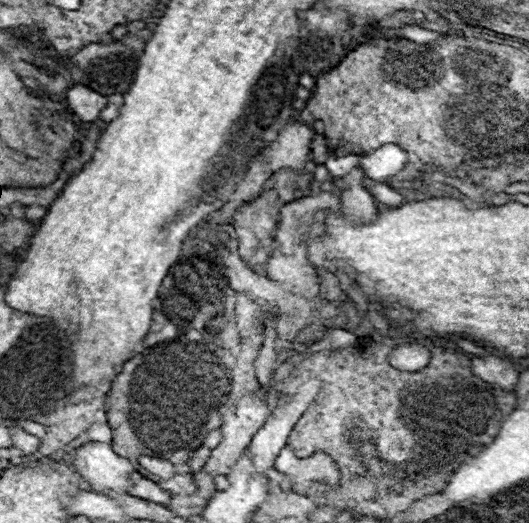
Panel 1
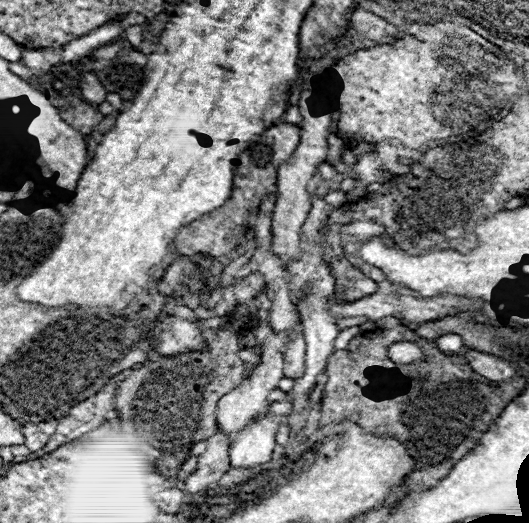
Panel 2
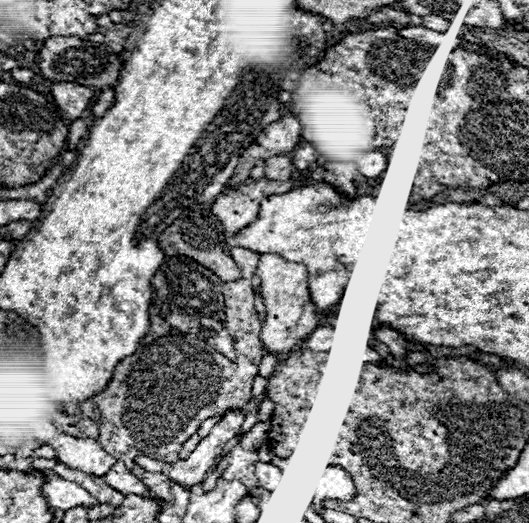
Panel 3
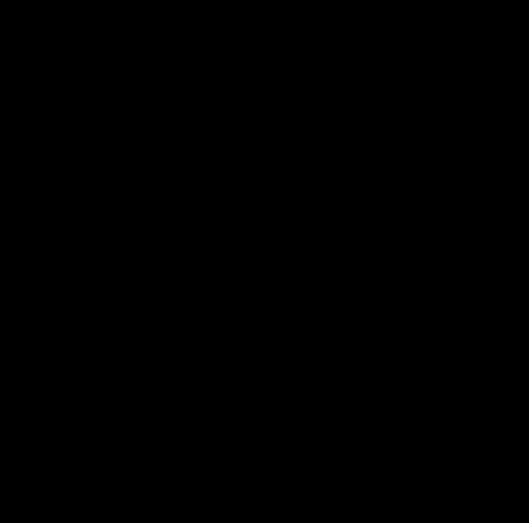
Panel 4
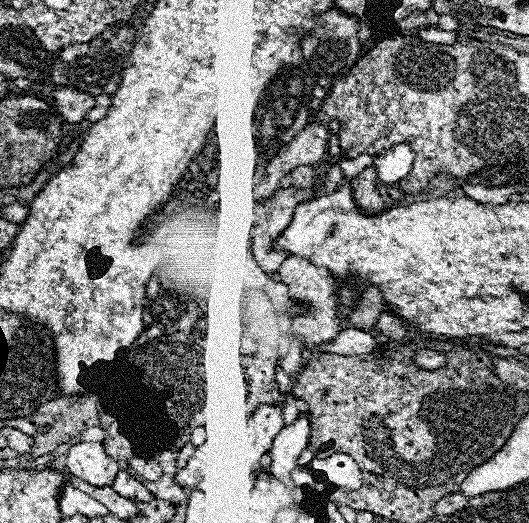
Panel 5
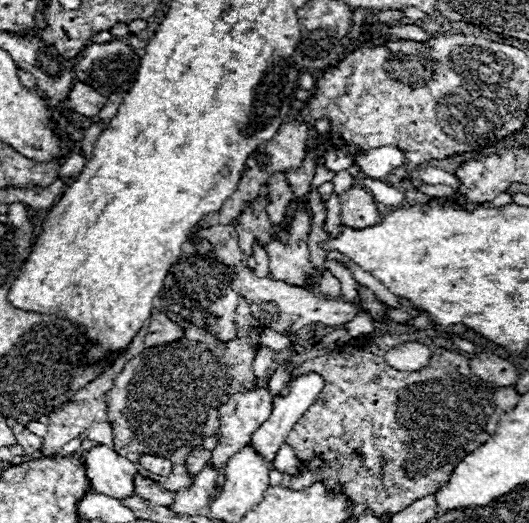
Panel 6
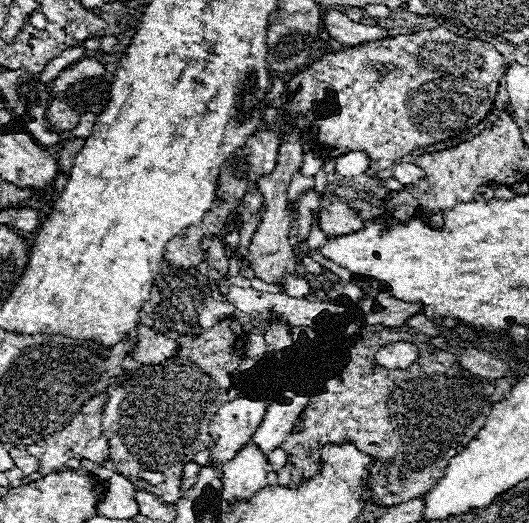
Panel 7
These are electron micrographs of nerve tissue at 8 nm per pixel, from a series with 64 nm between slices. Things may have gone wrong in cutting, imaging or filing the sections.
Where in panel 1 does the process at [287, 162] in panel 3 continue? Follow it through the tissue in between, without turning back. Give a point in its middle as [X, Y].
[283, 181]

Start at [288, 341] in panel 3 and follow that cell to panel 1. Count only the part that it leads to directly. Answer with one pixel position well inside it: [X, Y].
[294, 273]

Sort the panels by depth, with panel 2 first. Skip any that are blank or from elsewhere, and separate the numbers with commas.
2, 7, 6, 1, 5, 3

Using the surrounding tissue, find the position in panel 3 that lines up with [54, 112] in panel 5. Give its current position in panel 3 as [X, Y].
[55, 106]

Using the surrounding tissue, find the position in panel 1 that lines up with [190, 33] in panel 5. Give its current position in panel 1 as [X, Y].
[204, 33]

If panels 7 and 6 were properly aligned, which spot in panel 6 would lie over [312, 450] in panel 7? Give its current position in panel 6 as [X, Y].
[317, 445]

